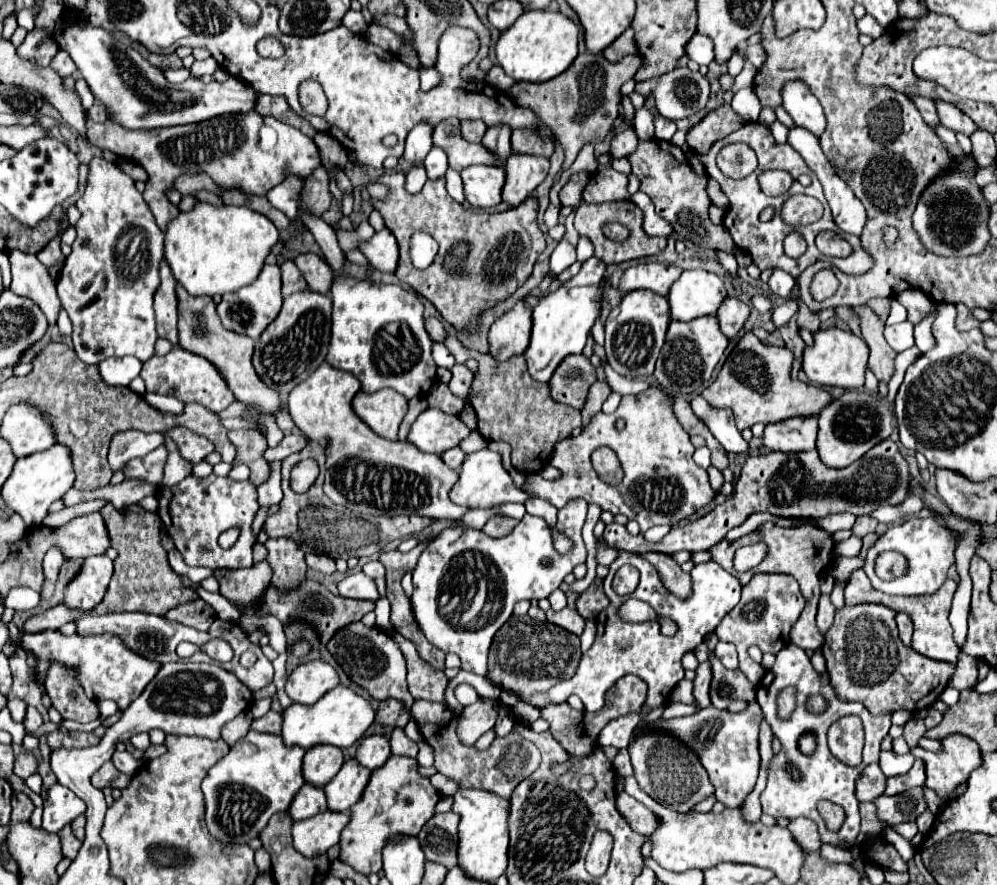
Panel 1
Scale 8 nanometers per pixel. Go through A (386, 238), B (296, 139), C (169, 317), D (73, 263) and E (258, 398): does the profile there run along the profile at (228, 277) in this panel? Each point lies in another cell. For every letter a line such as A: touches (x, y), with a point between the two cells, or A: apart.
A: apart
B: touches (170, 221)
C: touches (171, 271)
D: touches (163, 244)
E: touches (191, 293)

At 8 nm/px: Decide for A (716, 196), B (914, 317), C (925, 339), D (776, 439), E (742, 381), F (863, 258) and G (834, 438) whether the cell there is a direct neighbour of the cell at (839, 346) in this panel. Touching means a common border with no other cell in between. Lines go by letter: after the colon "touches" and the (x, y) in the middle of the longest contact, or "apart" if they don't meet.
A: apart
B: apart
C: apart
D: apart
E: touches (815, 384)
F: apart
G: touches (854, 388)

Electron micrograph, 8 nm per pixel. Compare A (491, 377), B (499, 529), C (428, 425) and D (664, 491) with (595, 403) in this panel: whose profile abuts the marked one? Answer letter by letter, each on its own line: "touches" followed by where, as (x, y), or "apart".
A: touches (581, 418)
B: apart
C: apart
D: touches (591, 419)

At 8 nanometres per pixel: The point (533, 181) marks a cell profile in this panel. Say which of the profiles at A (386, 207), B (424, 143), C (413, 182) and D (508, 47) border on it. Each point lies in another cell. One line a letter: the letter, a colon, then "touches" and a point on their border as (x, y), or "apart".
A: touches (520, 203)
B: apart
C: apart
D: apart

